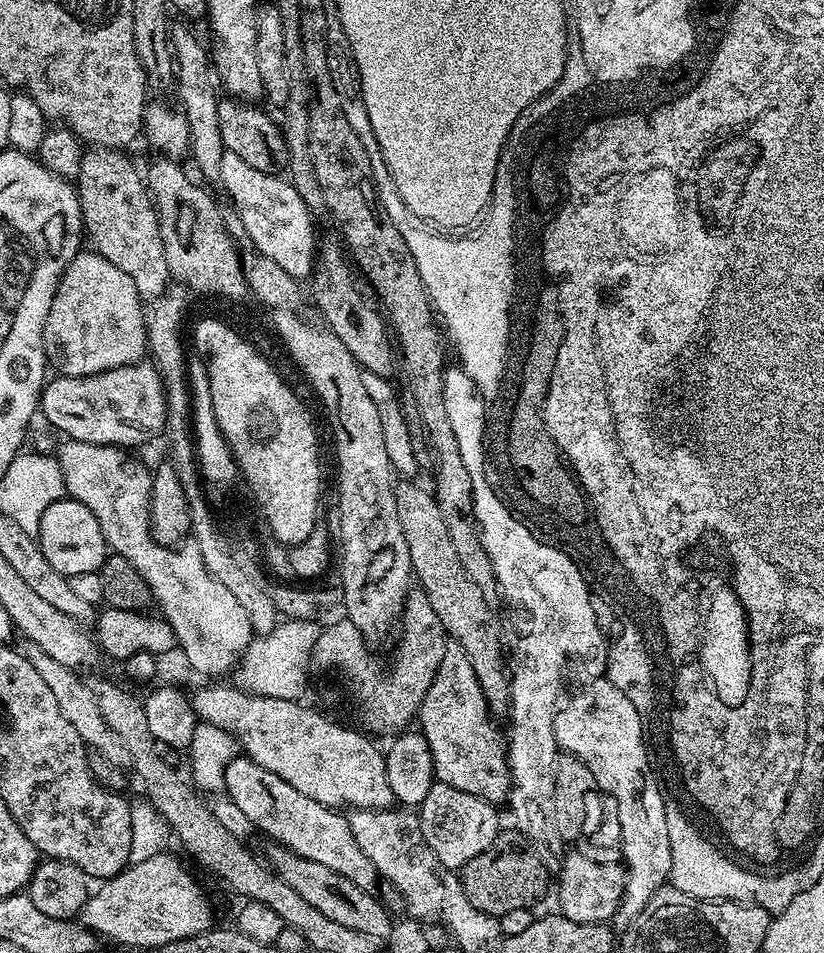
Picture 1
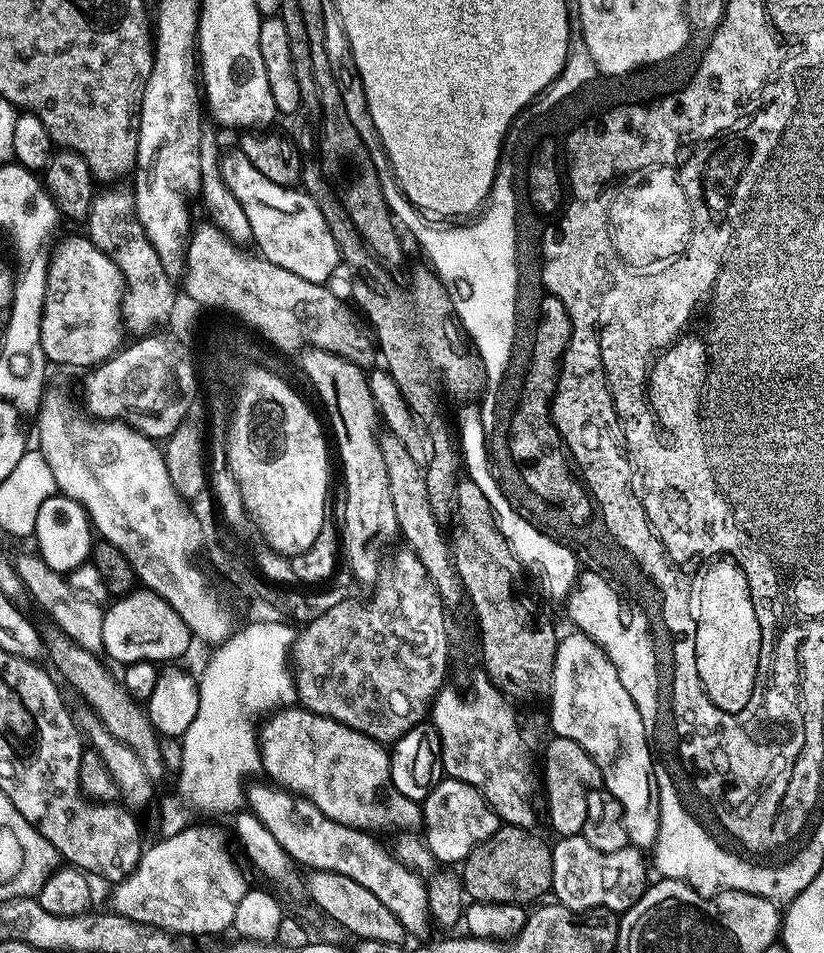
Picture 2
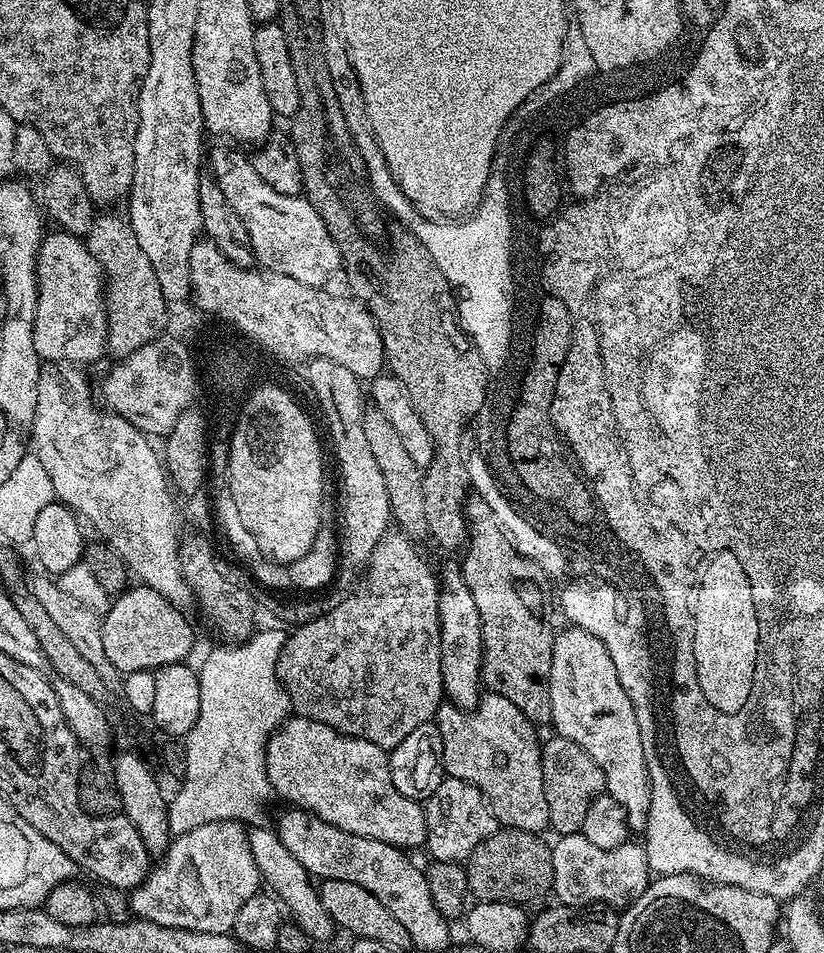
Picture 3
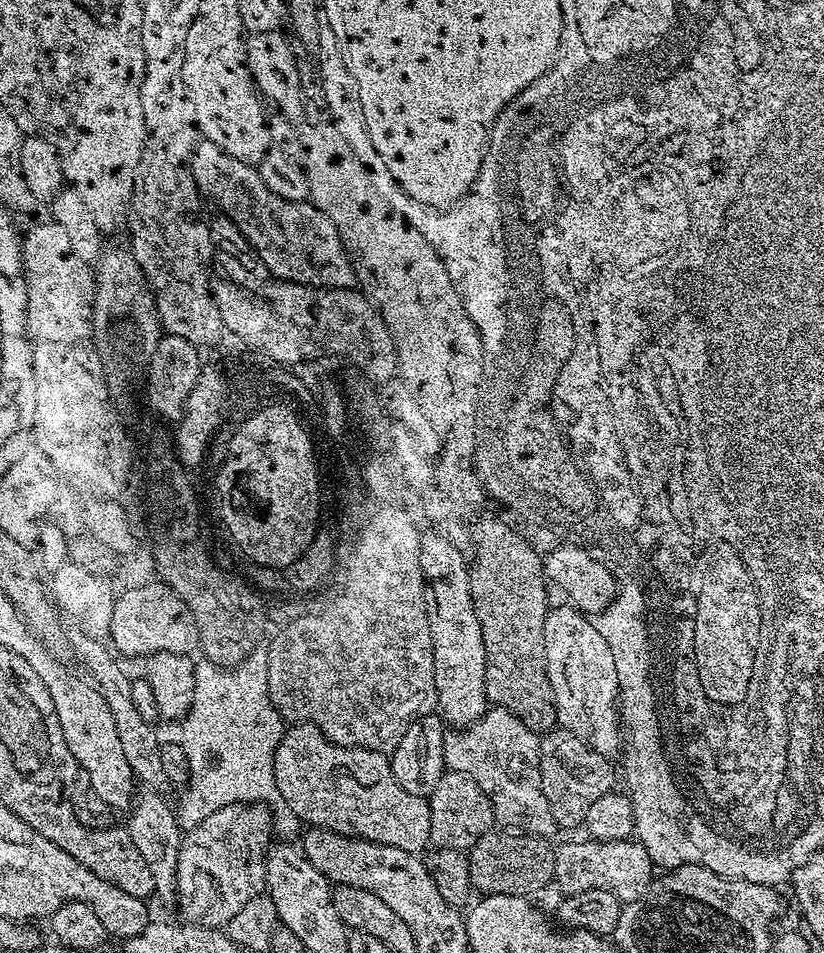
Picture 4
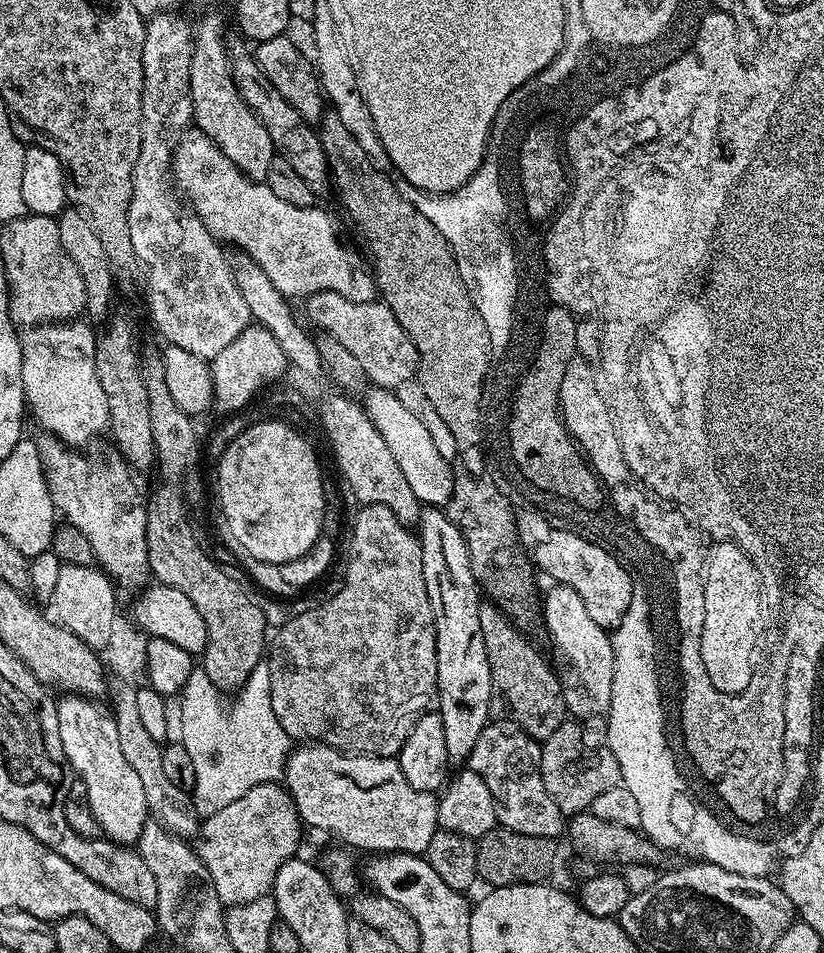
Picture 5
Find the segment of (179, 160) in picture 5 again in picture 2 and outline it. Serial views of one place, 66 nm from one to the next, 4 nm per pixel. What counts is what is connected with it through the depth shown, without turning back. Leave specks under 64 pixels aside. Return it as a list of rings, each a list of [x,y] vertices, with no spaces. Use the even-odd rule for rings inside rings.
[[[238,150],[225,151],[220,165],[226,186],[230,186],[234,198],[242,202],[242,210],[246,210],[255,247],[260,247],[259,255],[274,266],[282,266],[282,270],[290,270],[290,274],[298,274],[298,278],[306,278],[306,282],[327,285],[336,268],[341,267],[340,251],[314,198],[299,187],[287,188],[270,182],[270,178],[254,170],[250,158]]]

